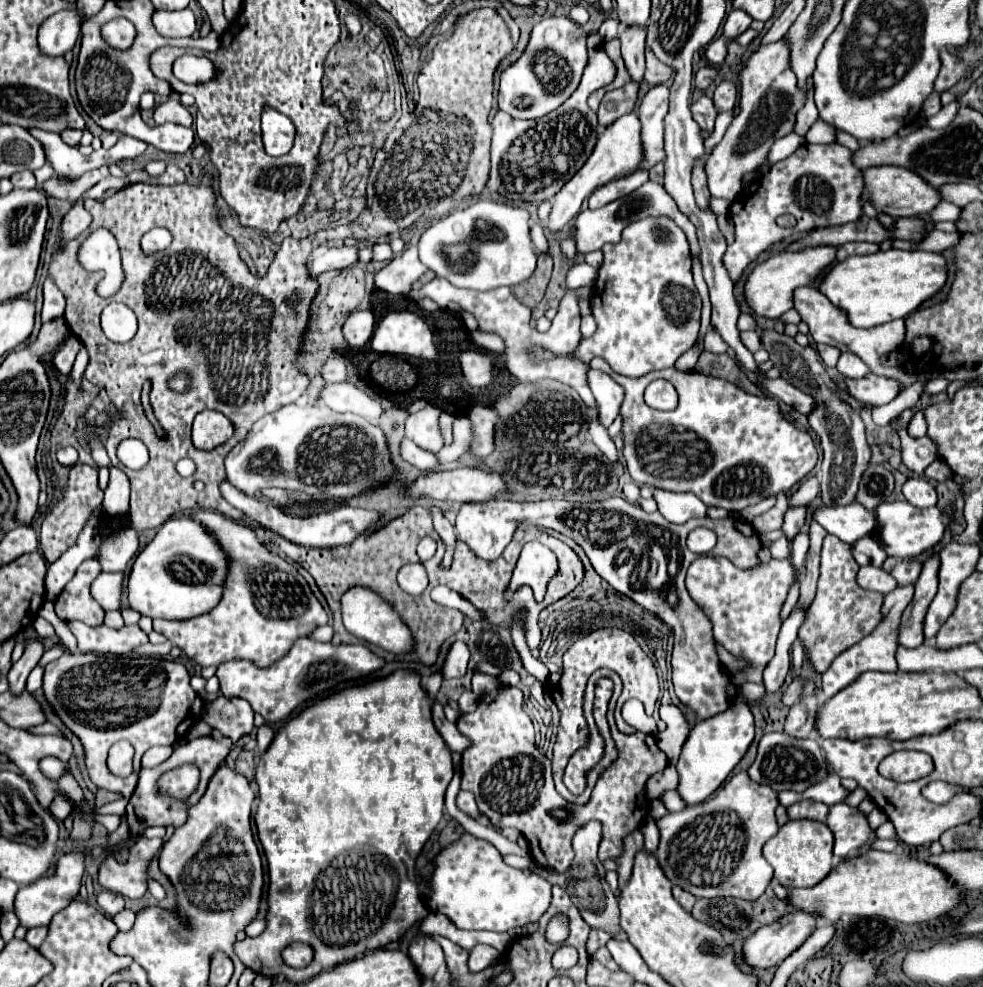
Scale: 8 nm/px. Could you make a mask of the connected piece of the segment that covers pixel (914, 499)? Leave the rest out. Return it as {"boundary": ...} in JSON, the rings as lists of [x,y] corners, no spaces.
{"boundary":[[[911,477],[911,479],[905,481],[905,485],[903,485],[903,495],[905,495],[905,499],[907,499],[911,505],[915,505],[915,507],[919,507],[919,509],[923,509],[923,507],[933,507],[933,505],[937,503],[935,487],[933,487],[929,481],[919,479],[919,477]]]}

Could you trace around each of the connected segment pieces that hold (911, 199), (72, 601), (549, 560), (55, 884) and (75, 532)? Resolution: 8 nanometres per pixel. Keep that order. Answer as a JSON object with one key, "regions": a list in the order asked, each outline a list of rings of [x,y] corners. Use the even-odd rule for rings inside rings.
{"regions":[[[[887,165],[887,167],[869,167],[869,169],[865,169],[863,171],[863,187],[869,193],[871,205],[877,211],[887,213],[893,219],[927,215],[939,203],[937,189],[929,187],[923,179],[919,179],[919,175],[913,175],[913,171],[905,171],[901,167]]],[[[87,559],[77,569],[75,577],[65,585],[63,593],[55,601],[55,613],[63,621],[81,621],[89,627],[103,623],[103,609],[91,597],[89,585],[101,573],[101,567],[95,559]]],[[[537,541],[526,543],[513,570],[509,591],[521,585],[531,585],[534,598],[543,599],[547,583],[557,575],[559,563],[555,554]]],[[[79,845],[75,851],[71,851],[69,855],[61,857],[57,861],[57,867],[55,867],[55,873],[53,877],[49,879],[39,879],[37,883],[29,885],[29,887],[21,887],[17,897],[15,897],[15,915],[19,919],[19,925],[31,929],[31,927],[43,927],[43,925],[49,925],[53,915],[57,911],[61,911],[61,907],[69,905],[69,903],[75,899],[77,891],[79,891],[79,885],[81,885],[81,877],[83,877],[83,871],[85,871],[85,863],[83,863],[83,847]]],[[[73,465],[71,471],[69,471],[69,481],[67,481],[67,487],[63,489],[63,497],[59,502],[51,507],[51,513],[45,515],[43,523],[41,523],[41,537],[39,537],[39,543],[41,543],[41,549],[43,549],[43,555],[49,563],[57,561],[61,557],[61,553],[65,553],[79,537],[85,521],[95,513],[95,509],[103,503],[103,491],[99,487],[99,481],[97,481],[97,469],[95,467],[89,467],[89,465]]]]}

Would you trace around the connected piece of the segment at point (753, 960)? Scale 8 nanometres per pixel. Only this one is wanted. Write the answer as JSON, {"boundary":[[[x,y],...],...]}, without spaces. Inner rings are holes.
{"boundary":[[[793,911],[769,927],[757,929],[743,941],[743,961],[753,969],[775,967],[803,945],[807,935],[815,929],[815,921],[815,915]]]}

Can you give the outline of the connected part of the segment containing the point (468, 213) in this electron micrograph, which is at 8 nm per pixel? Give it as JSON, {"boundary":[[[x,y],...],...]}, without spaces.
{"boundary":[[[481,199],[431,225],[419,239],[419,259],[435,275],[463,289],[489,291],[501,285],[517,285],[535,271],[537,253],[529,239],[529,213],[521,207]]]}

